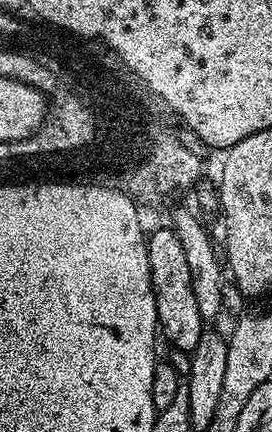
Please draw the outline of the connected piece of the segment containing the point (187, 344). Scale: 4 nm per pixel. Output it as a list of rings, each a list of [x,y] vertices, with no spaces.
[[[173,228],[158,230],[146,239],[148,252],[148,268],[156,300],[158,328],[161,337],[167,338],[169,345],[187,352],[200,344],[200,336],[204,333],[204,321],[196,304],[195,293],[192,292],[191,273],[188,272],[184,248],[180,244],[180,236],[176,236]]]

